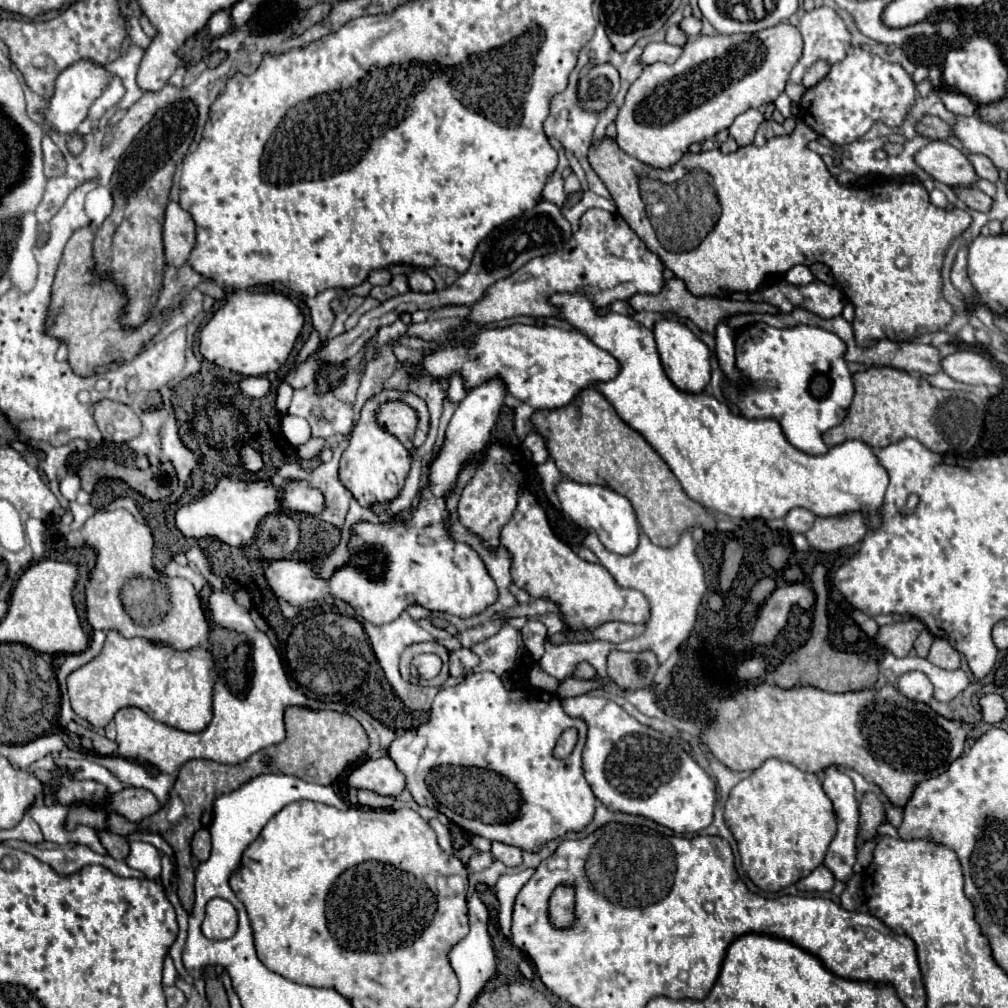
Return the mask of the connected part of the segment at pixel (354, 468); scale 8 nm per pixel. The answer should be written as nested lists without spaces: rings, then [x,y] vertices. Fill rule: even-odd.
[[[382,390],[376,396],[372,396],[370,400],[366,400],[362,412],[360,412],[360,420],[358,424],[352,428],[350,432],[350,444],[348,448],[342,452],[342,460],[340,460],[340,482],[354,494],[354,498],[358,500],[360,506],[372,506],[372,504],[386,504],[386,502],[394,502],[400,496],[400,490],[404,488],[404,480],[410,472],[412,466],[412,456],[410,452],[400,444],[400,440],[396,440],[392,434],[388,434],[386,430],[382,430],[376,424],[376,408],[386,402],[386,400],[404,400],[408,402],[412,408],[416,408],[420,422],[418,422],[418,430],[414,434],[414,448],[420,448],[428,436],[428,428],[430,428],[430,414],[426,408],[426,402],[416,396],[414,392],[402,392],[402,390]]]

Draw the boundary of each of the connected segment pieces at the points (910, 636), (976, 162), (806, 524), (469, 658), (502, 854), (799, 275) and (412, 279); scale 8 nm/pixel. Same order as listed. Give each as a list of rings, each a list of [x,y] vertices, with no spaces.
[[[908,618],[908,620],[900,620],[888,626],[882,626],[876,642],[886,648],[888,652],[892,652],[894,656],[908,656],[912,650],[912,644],[916,640],[916,636],[924,630],[926,626],[918,620],[918,618]]]
[[[968,154],[968,160],[974,166],[974,172],[978,174],[978,178],[984,178],[984,180],[990,180],[990,182],[998,180],[998,170],[986,156],[982,156],[982,154]]]
[[[794,508],[794,510],[790,510],[788,514],[786,514],[786,530],[788,532],[796,532],[796,534],[806,534],[810,528],[812,528],[812,524],[814,524],[814,520],[816,520],[816,516],[810,512],[810,510],[804,510],[804,508]]]
[[[458,648],[450,652],[450,676],[464,676],[468,674],[476,664],[480,662],[480,656],[476,656],[470,648]]]
[[[492,842],[492,854],[494,854],[496,860],[504,862],[510,868],[522,864],[522,852],[516,846],[508,846],[508,844],[502,844],[502,842]]]
[[[794,266],[786,272],[786,280],[794,286],[804,286],[804,284],[810,284],[814,280],[814,274],[810,272],[808,266]]]
[[[414,270],[408,276],[408,282],[410,282],[410,290],[414,290],[414,292],[432,292],[432,288],[434,288],[432,278],[420,270]]]

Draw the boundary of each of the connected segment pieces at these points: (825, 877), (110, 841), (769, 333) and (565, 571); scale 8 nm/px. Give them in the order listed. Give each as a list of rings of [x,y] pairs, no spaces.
[[[818,866],[810,876],[802,878],[796,884],[796,888],[802,892],[828,892],[828,890],[832,890],[832,886],[834,886],[834,876],[824,866]]]
[[[98,830],[98,836],[100,836],[100,842],[102,846],[108,850],[108,854],[116,860],[126,860],[130,848],[128,848],[128,840],[110,832],[110,830]]]
[[[756,322],[750,326],[744,326],[736,334],[736,368],[746,378],[746,384],[738,386],[730,380],[724,380],[724,396],[732,400],[744,418],[772,418],[782,426],[782,432],[786,440],[812,456],[826,454],[828,448],[823,441],[826,430],[834,428],[846,418],[848,408],[854,398],[854,382],[852,374],[846,364],[846,344],[832,332],[818,328],[818,326],[806,326],[798,324],[794,328],[772,328],[764,322]]]
[[[524,490],[520,494],[520,502],[516,506],[516,512],[514,512],[512,520],[502,528],[500,542],[512,554],[512,580],[514,580],[514,584],[518,588],[526,590],[532,598],[552,600],[560,608],[560,614],[562,614],[568,630],[572,630],[572,632],[590,630],[590,628],[602,626],[606,622],[644,624],[644,620],[648,620],[648,600],[646,600],[646,596],[642,592],[636,592],[634,588],[620,588],[612,580],[612,574],[602,564],[592,564],[592,562],[580,560],[562,540],[558,540],[552,534],[542,506],[538,506],[536,498],[528,490]]]

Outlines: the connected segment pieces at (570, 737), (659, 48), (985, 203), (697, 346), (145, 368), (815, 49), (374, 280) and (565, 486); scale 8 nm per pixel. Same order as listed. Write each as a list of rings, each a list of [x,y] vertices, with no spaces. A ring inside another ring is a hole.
[[[568,728],[568,730],[564,730],[562,736],[558,738],[558,744],[556,744],[554,756],[556,756],[556,758],[570,756],[570,752],[572,752],[576,740],[578,740],[578,732],[576,732],[576,728]]]
[[[650,42],[642,56],[640,56],[640,64],[642,66],[648,66],[648,64],[654,64],[654,62],[666,62],[666,64],[672,64],[678,56],[680,56],[682,48],[680,46],[672,46],[668,42]]]
[[[954,186],[952,190],[954,190],[954,194],[956,194],[968,208],[972,208],[972,210],[986,212],[986,210],[990,210],[990,206],[992,206],[992,198],[986,196],[982,190],[974,188],[974,186],[962,186],[962,188],[960,188],[960,186]]]
[[[658,320],[654,326],[654,338],[658,346],[658,354],[662,360],[662,366],[670,378],[670,382],[688,394],[700,394],[706,384],[710,382],[710,350],[708,346],[696,338],[684,324],[678,320]]]
[[[180,328],[176,330],[174,334],[170,334],[166,340],[150,346],[146,352],[142,352],[140,356],[134,358],[134,362],[130,364],[124,364],[120,366],[116,372],[108,372],[104,374],[102,378],[106,378],[110,382],[110,388],[106,392],[96,392],[92,394],[92,404],[102,400],[102,398],[110,398],[110,400],[116,400],[116,402],[124,402],[124,404],[130,404],[130,398],[128,398],[128,392],[132,392],[128,388],[130,384],[130,378],[132,380],[138,380],[138,390],[158,390],[158,386],[164,386],[168,384],[172,378],[176,378],[182,368],[184,368],[184,350],[186,350],[186,328]]]
[[[822,6],[814,8],[812,12],[806,12],[800,18],[798,30],[804,38],[804,52],[790,72],[792,82],[800,84],[804,72],[816,60],[828,60],[830,64],[834,64],[846,56],[846,48],[850,46],[850,32],[846,30],[846,24],[832,8]],[[810,24],[816,24],[812,34]]]
[[[374,270],[368,280],[370,280],[372,286],[386,286],[386,284],[390,284],[392,274],[388,270]]]
[[[564,478],[556,486],[556,494],[562,504],[564,514],[568,514],[572,518],[572,522],[576,522],[580,528],[594,530],[598,534],[600,542],[604,544],[604,548],[608,548],[608,552],[616,552],[620,556],[626,556],[628,552],[636,550],[636,544],[640,538],[640,528],[638,528],[632,504],[622,494],[618,494],[610,488],[604,488],[604,486],[578,484],[568,478]]]

